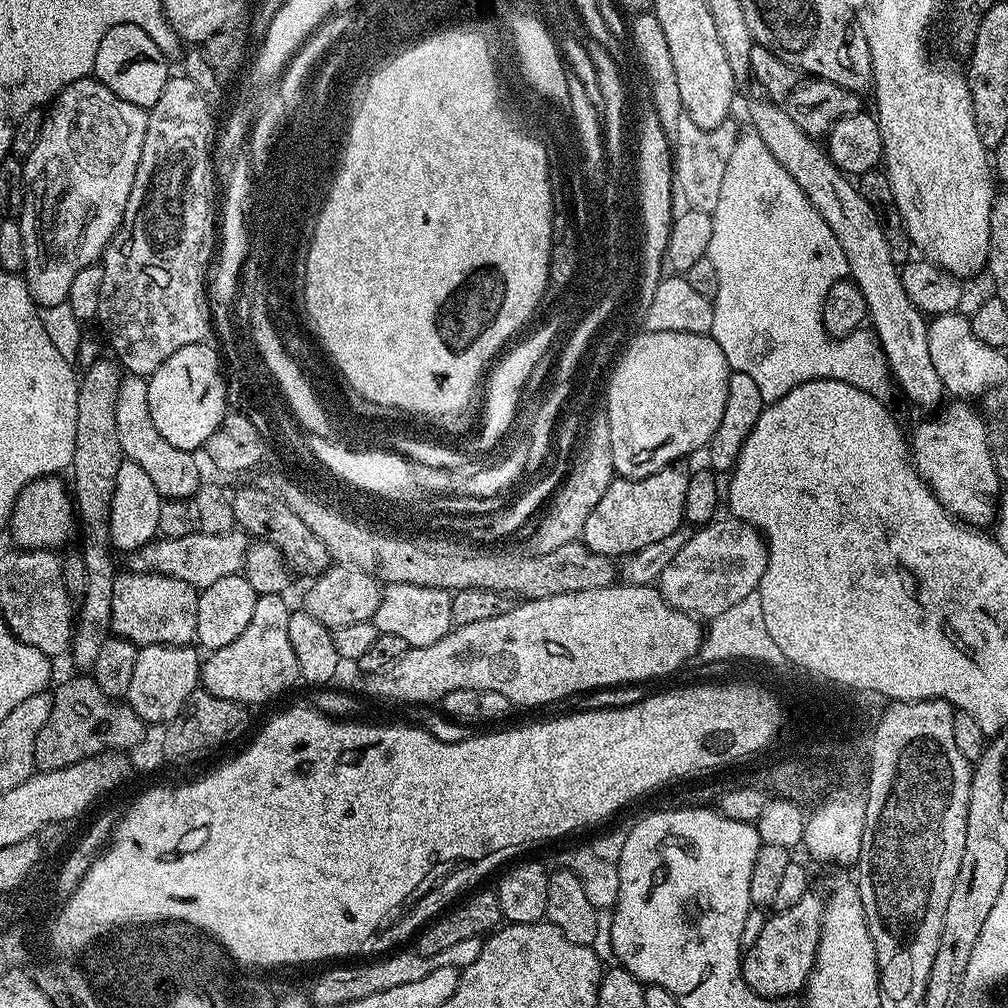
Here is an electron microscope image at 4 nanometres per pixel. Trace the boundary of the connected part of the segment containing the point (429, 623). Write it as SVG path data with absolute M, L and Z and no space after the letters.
M410 582L383 585L378 610L372 615L371 621L377 633L395 634L403 638L409 648L430 646L430 642L438 642L438 638L451 632L454 627L452 593L430 586L412 586Z

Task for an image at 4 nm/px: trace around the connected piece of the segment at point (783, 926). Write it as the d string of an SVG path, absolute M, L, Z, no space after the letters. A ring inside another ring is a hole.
M816 890L808 891L800 901L794 902L794 906L786 910L773 911L767 917L757 941L743 953L746 986L750 986L750 990L759 996L769 998L785 998L795 992L803 993L816 964L823 921L824 900Z

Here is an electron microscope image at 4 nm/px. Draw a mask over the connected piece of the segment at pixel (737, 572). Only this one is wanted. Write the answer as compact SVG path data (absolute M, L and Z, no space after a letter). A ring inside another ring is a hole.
M720 519L697 527L659 576L658 587L665 602L687 616L711 618L730 610L734 602L742 602L746 594L759 589L766 570L768 546L760 529L744 520Z

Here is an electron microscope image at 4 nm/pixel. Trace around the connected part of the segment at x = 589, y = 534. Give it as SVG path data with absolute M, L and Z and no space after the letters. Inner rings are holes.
M669 466L637 480L614 478L586 518L582 543L603 556L620 558L673 534L685 523L688 478L689 473L680 466Z

